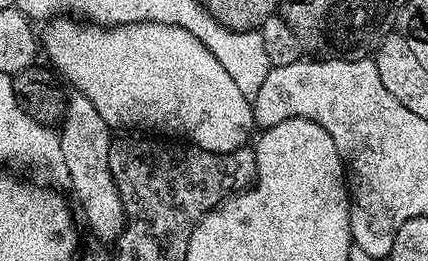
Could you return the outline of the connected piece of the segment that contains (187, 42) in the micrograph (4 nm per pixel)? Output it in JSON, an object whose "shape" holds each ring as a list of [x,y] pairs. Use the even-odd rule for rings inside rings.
{"shape":[[[58,16],[47,21],[50,23],[47,24],[46,31],[43,34],[41,31],[40,34],[41,49],[50,57],[49,65],[67,83],[70,81],[77,93],[92,100],[96,112],[104,116],[110,127],[123,126],[126,129],[123,131],[134,132],[139,126],[142,129],[139,131],[177,136],[201,150],[217,154],[239,150],[251,141],[256,130],[251,99],[244,92],[240,92],[240,84],[232,80],[224,64],[220,64],[220,60],[216,60],[216,56],[212,56],[212,52],[208,52],[208,48],[204,48],[204,44],[196,40],[196,36],[192,36],[192,32],[159,22],[129,22],[123,26],[100,26],[87,24],[82,20],[73,22],[70,18],[73,17]]]}

